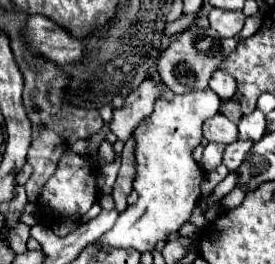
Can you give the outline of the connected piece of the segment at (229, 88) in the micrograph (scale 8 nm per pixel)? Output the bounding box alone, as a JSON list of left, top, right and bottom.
[209,69,237,99]

